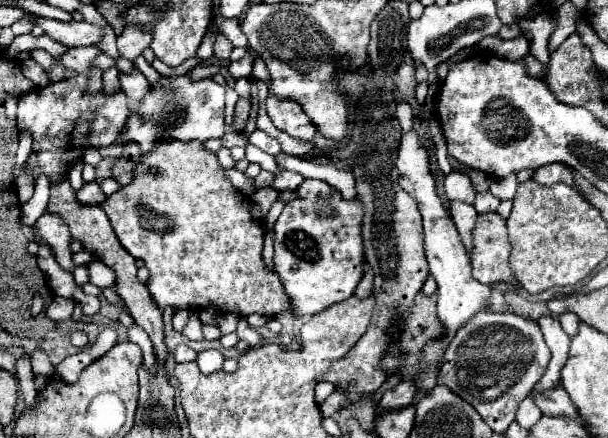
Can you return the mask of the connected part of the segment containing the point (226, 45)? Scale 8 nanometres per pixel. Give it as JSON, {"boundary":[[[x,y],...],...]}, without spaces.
{"boundary":[[[217,35],[217,41],[215,41],[215,55],[219,57],[219,59],[229,59],[229,55],[231,55],[231,51],[233,51],[233,45],[229,43],[229,39],[225,37],[225,35]]]}

